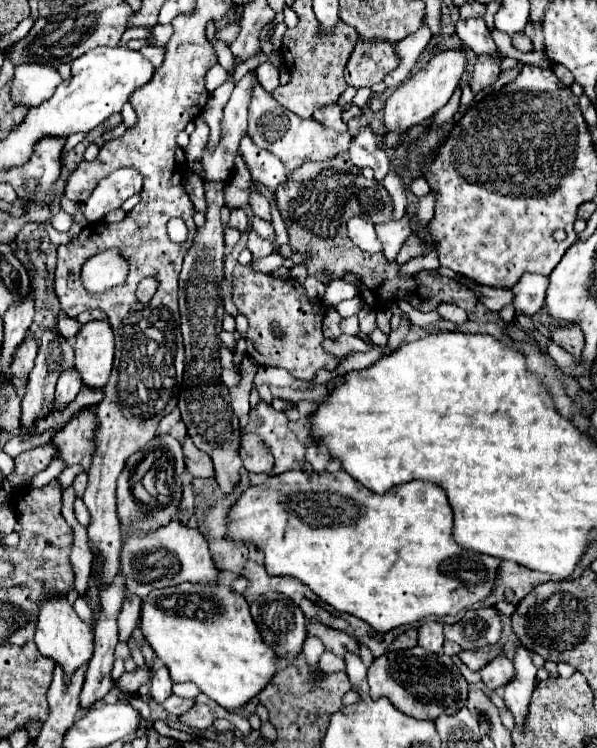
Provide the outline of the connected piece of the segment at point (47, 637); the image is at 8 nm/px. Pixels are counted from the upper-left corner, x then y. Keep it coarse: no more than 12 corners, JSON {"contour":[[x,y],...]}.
{"contour":[[66,596],[40,600],[36,646],[70,676],[94,634]]}

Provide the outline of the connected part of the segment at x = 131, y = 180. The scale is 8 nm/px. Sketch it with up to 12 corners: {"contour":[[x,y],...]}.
{"contour":[[134,168],[102,178],[80,204],[88,222],[100,222],[142,190]]}

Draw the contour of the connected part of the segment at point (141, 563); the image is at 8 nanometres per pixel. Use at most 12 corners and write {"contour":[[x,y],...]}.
{"contour":[[178,520],[130,536],[120,570],[128,594],[220,574],[198,528]]}

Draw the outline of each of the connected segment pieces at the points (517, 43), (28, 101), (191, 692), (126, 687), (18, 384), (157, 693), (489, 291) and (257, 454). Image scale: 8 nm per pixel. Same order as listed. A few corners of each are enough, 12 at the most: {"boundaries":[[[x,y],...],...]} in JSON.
{"boundaries":[[[526,34],[512,36],[512,46],[520,52],[532,52],[532,40]],[[20,64],[10,84],[14,104],[46,102],[62,80],[56,68]],[[174,684],[174,694],[194,700],[200,690],[194,684]],[[138,668],[114,682],[120,692],[136,694],[148,684],[150,670]],[[28,332],[10,374],[16,390],[26,388],[38,344]],[[164,666],[150,680],[150,694],[160,704],[172,694]],[[482,288],[474,294],[494,312],[512,302],[512,290]],[[244,434],[240,458],[250,474],[270,474],[272,454],[256,434]]]}

